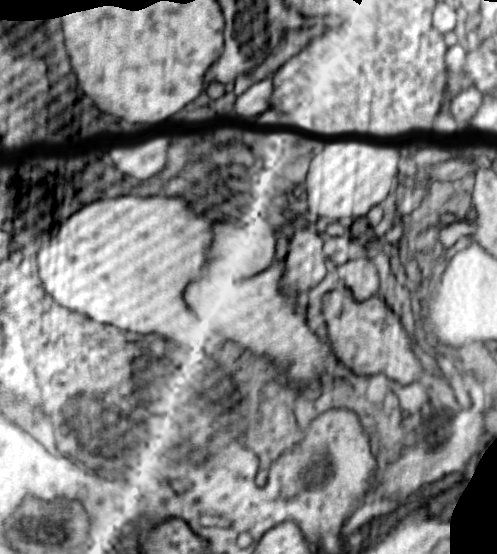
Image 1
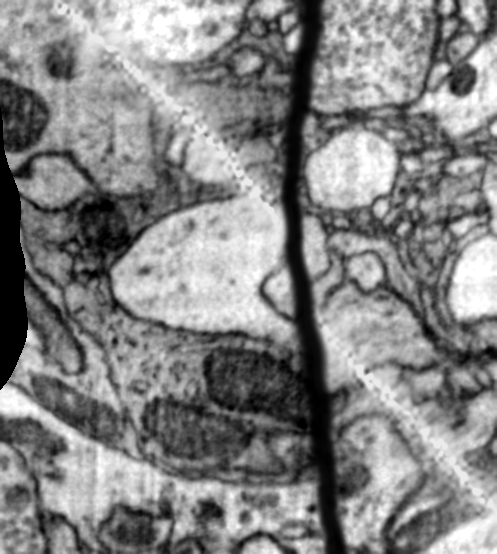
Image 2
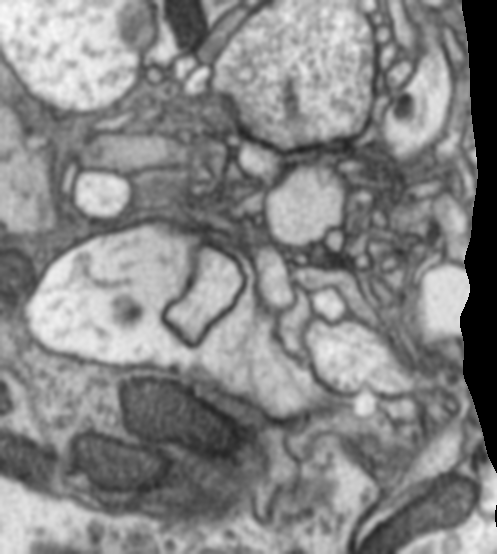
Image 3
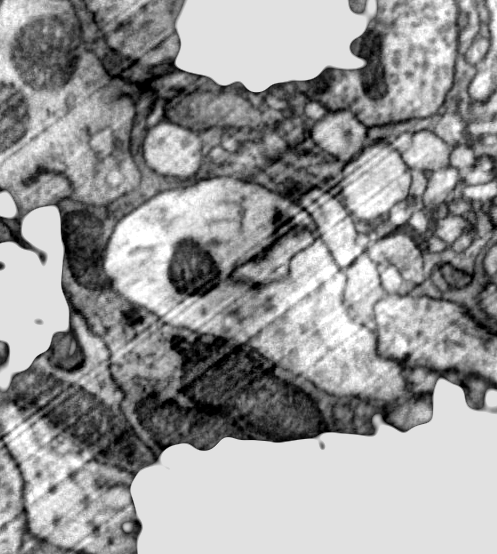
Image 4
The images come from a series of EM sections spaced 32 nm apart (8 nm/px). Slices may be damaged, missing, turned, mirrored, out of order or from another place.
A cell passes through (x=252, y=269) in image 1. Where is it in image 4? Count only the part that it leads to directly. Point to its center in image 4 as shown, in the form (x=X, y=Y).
(x=274, y=267)

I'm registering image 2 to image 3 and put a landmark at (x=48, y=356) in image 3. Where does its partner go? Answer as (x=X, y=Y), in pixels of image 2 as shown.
(x=134, y=320)

